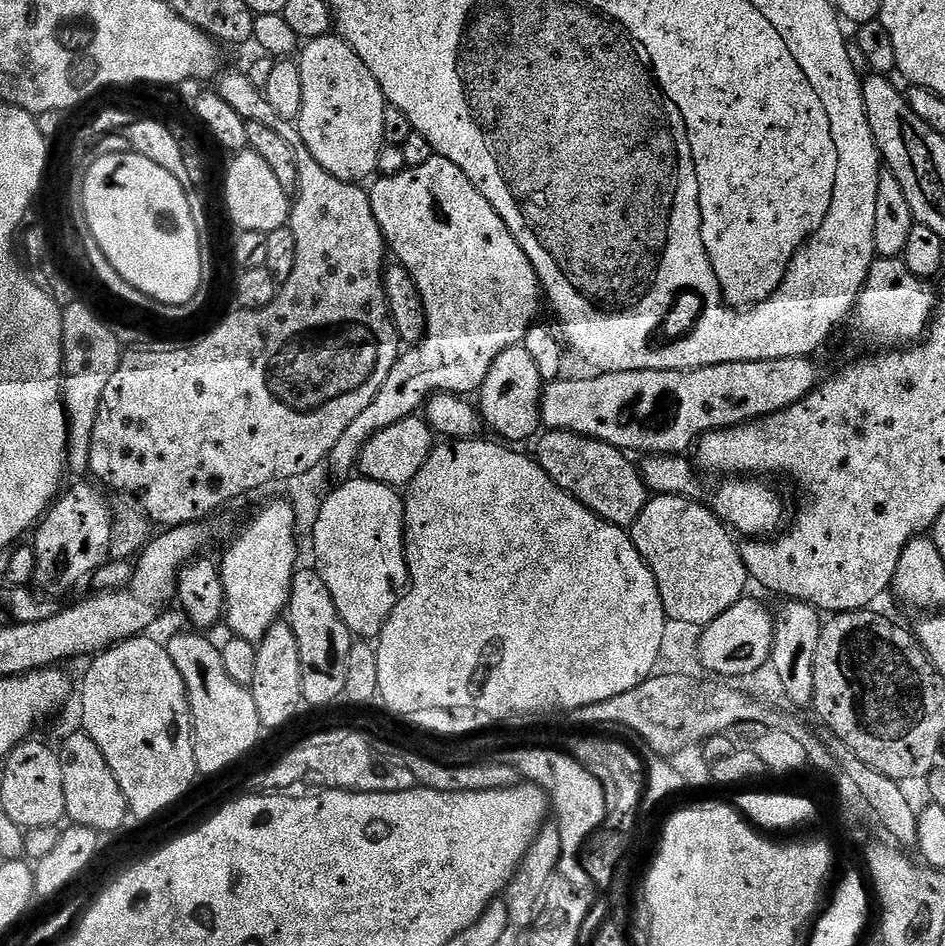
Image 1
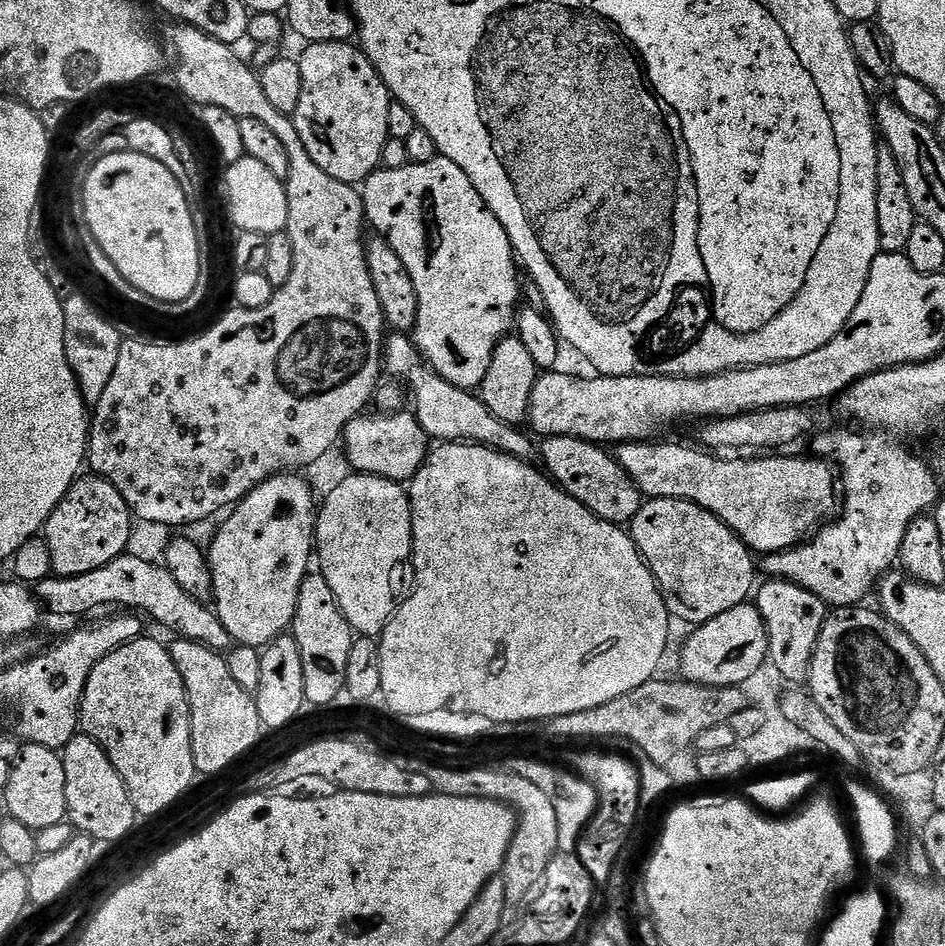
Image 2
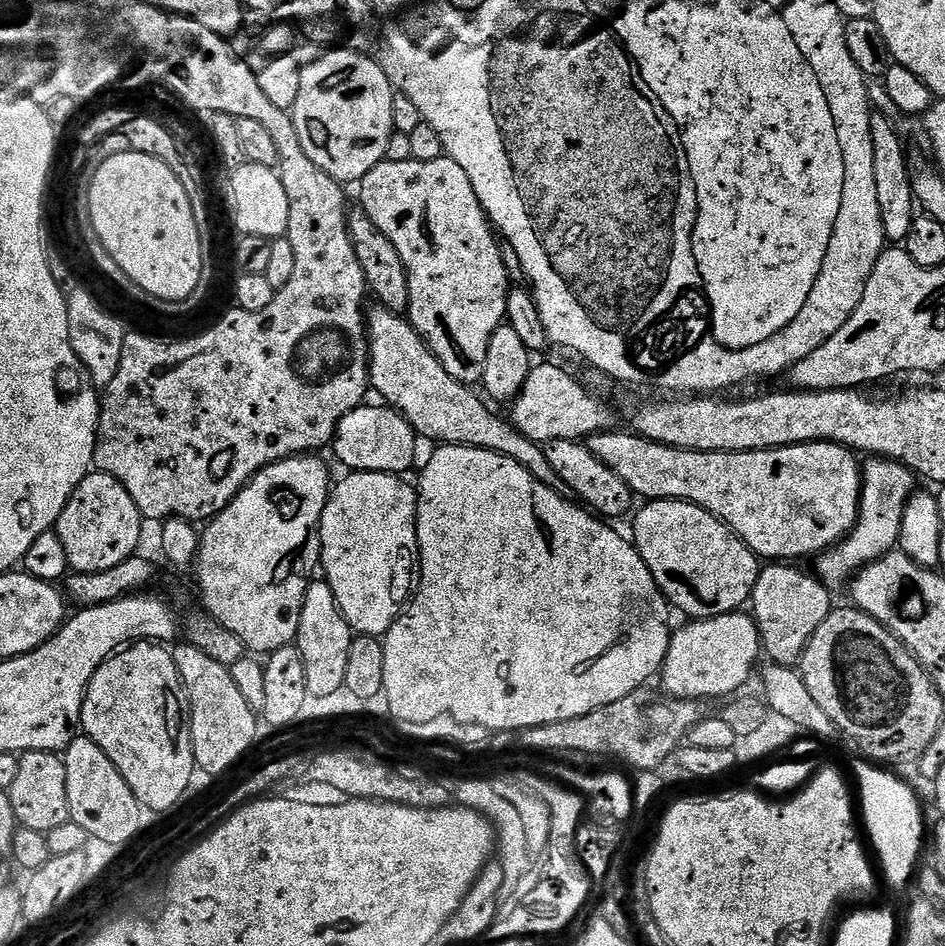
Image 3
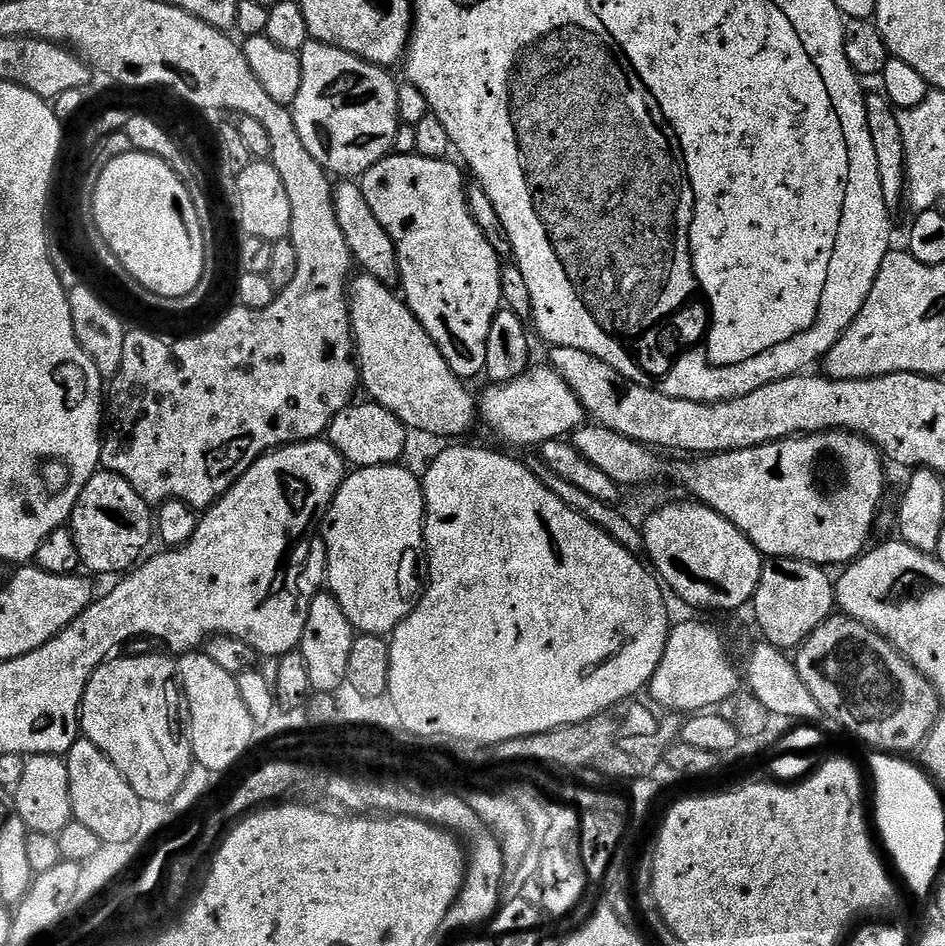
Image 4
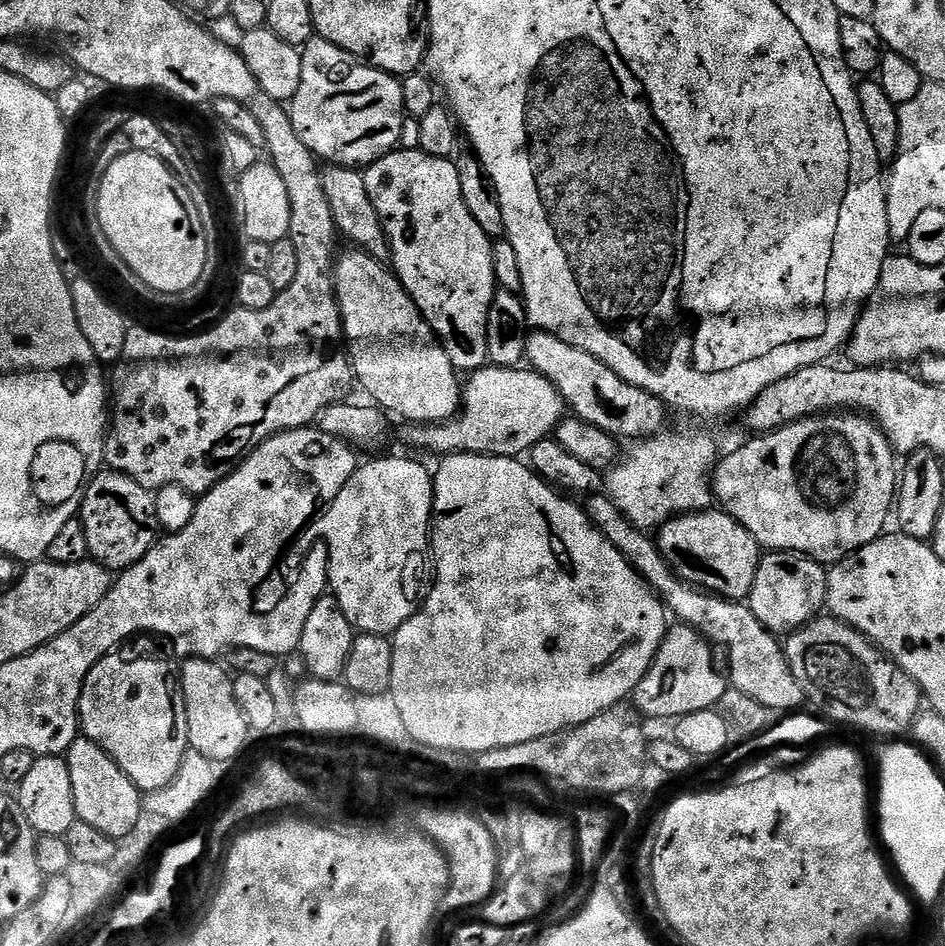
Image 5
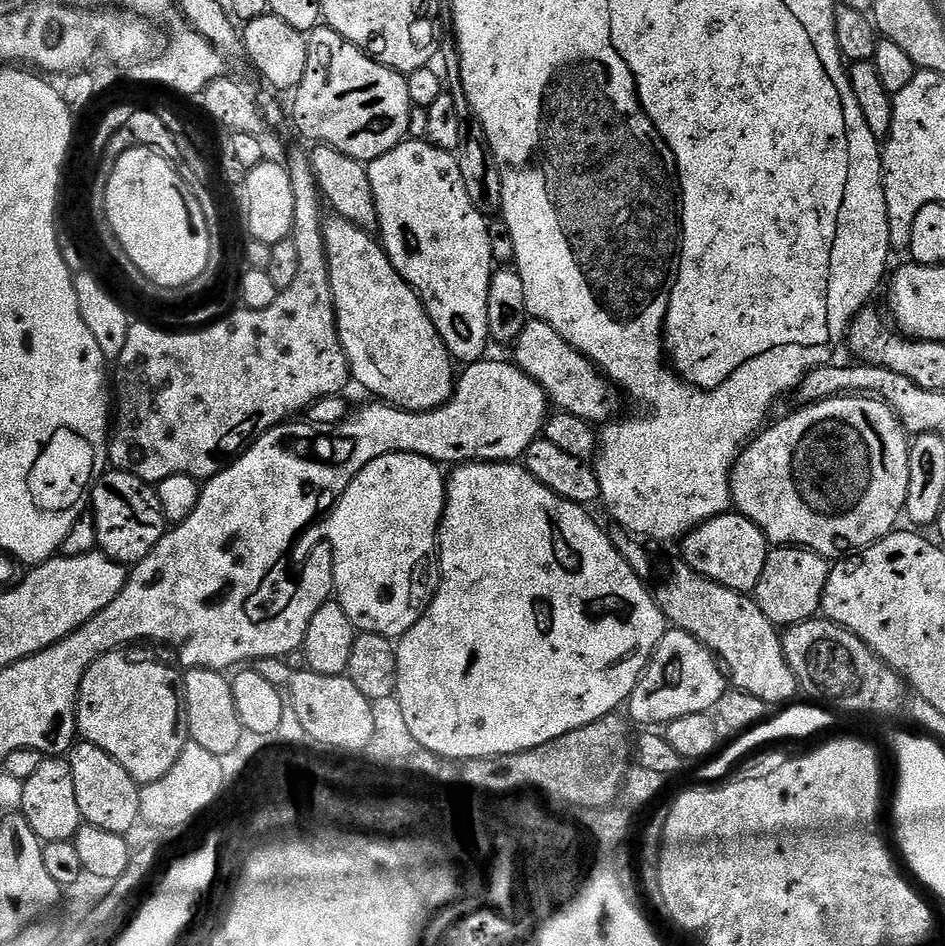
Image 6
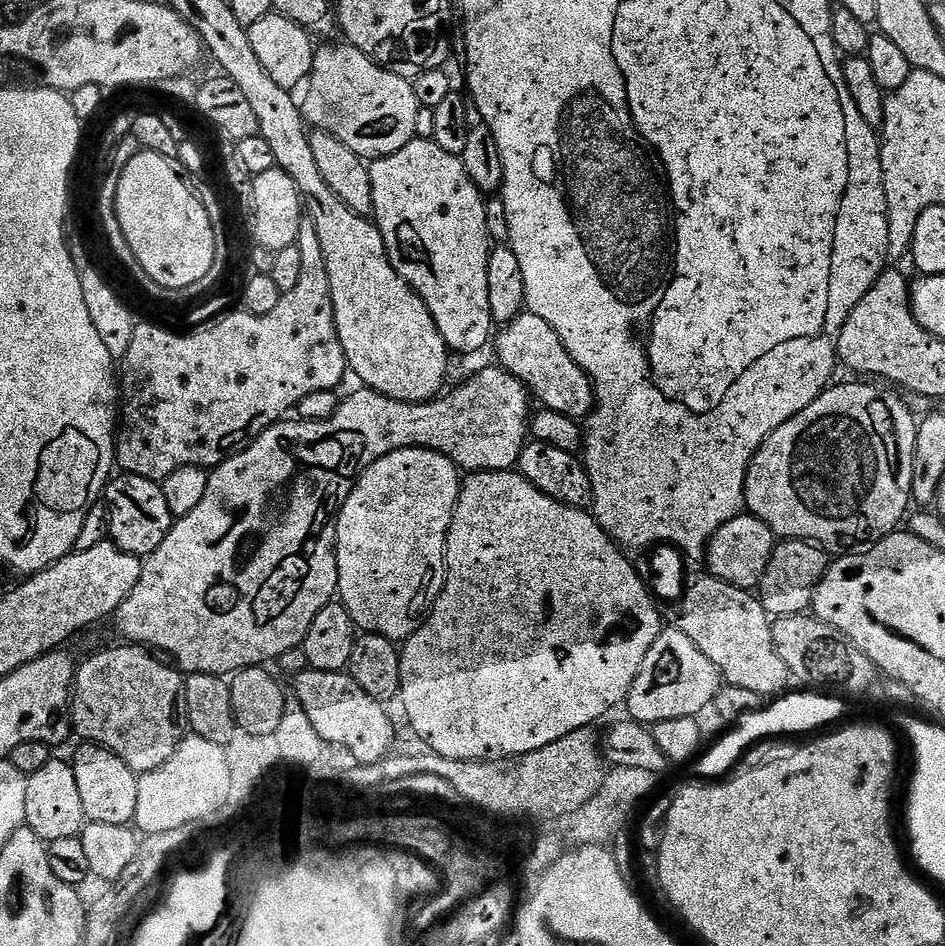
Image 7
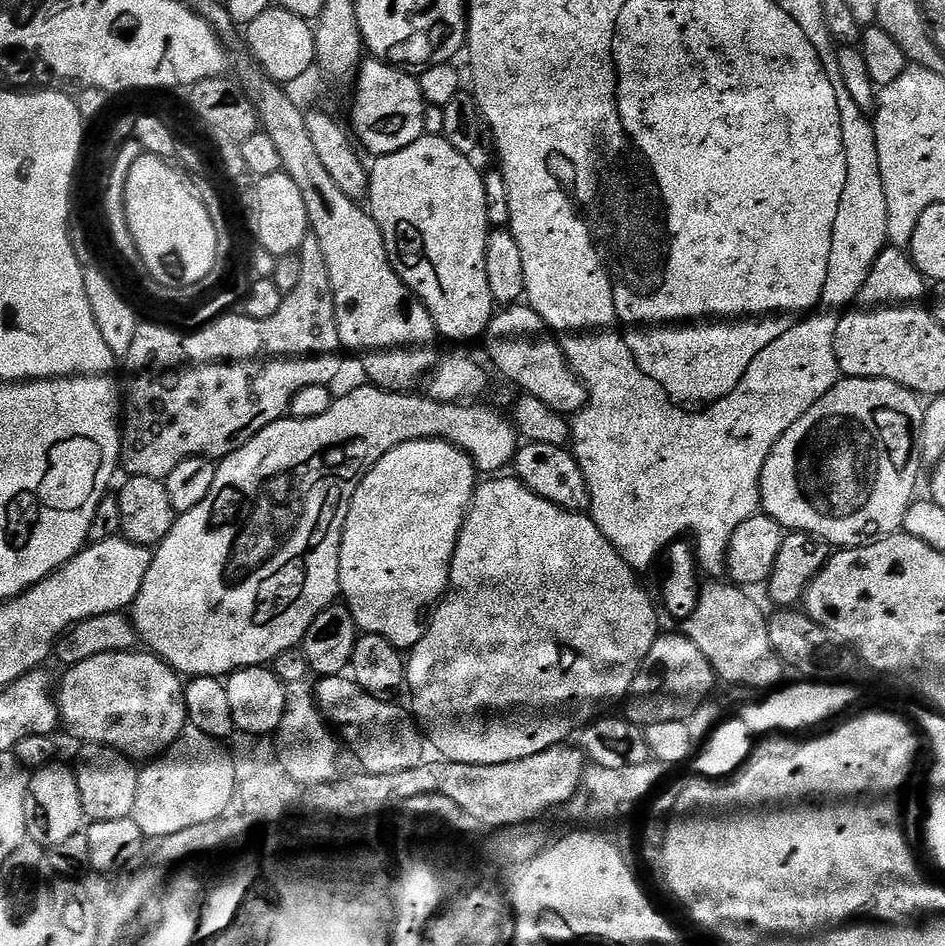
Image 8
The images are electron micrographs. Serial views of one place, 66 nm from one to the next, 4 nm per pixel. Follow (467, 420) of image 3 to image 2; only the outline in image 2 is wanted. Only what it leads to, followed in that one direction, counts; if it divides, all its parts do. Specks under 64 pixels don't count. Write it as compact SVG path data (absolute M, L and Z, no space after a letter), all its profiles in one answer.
M392 334L385 339L382 364L387 375L389 372L392 375L389 377L403 385L410 393L411 411L418 418L424 433L433 441L481 444L483 448L493 448L496 452L505 452L508 456L525 462L533 459L533 437L527 431L520 432L524 430L494 418L494 414L490 414L479 395L473 394L467 388L459 388L446 382L446 378L428 367L415 343L407 335Z

